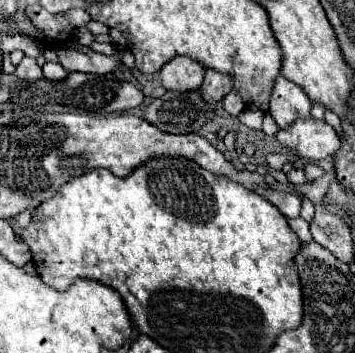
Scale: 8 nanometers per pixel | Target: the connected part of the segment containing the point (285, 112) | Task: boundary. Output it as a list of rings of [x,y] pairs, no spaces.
[[[278,75],[274,79],[274,89],[272,89],[268,111],[278,123],[278,127],[286,127],[296,119],[310,115],[310,99],[292,81]]]

